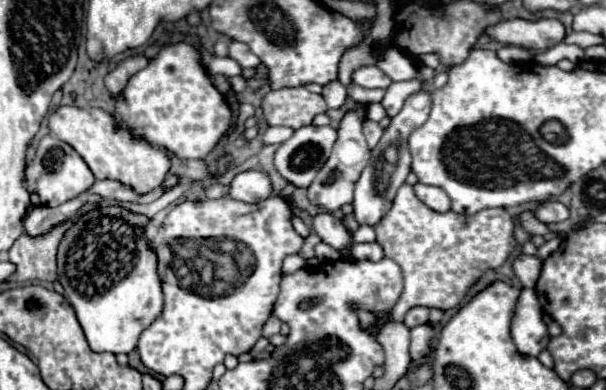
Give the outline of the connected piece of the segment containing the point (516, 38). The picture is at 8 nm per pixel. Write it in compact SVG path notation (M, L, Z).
M542 18L538 22L528 20L502 20L486 30L496 42L522 46L528 50L548 50L566 38L566 28L558 20Z

